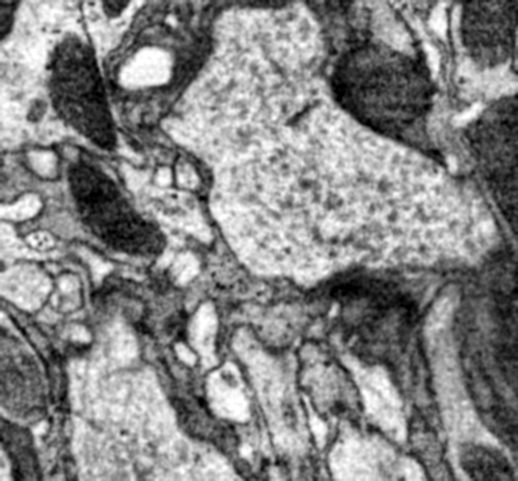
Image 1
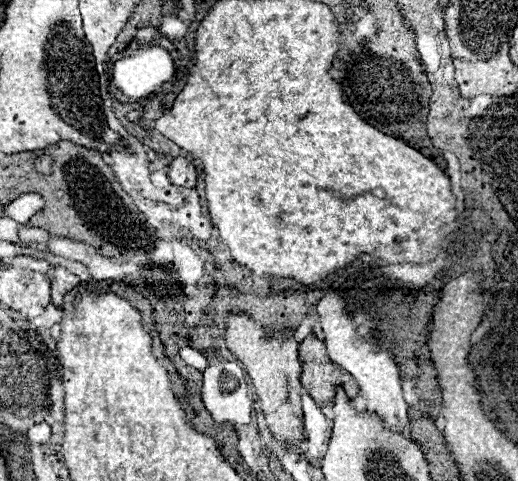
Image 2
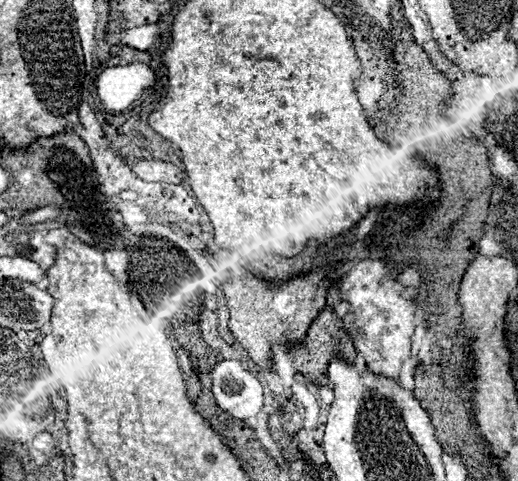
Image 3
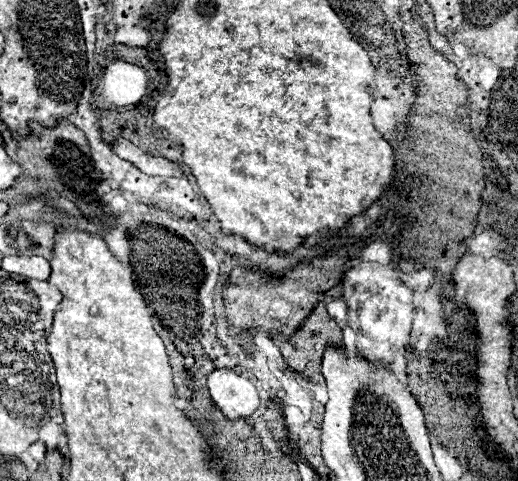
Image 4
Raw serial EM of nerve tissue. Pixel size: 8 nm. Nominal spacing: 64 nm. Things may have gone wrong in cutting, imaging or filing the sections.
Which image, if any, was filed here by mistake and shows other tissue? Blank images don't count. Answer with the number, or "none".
none

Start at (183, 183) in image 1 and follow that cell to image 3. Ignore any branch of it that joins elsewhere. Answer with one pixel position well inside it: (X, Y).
(154, 171)

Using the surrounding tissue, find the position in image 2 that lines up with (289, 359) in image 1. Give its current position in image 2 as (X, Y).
(289, 359)

